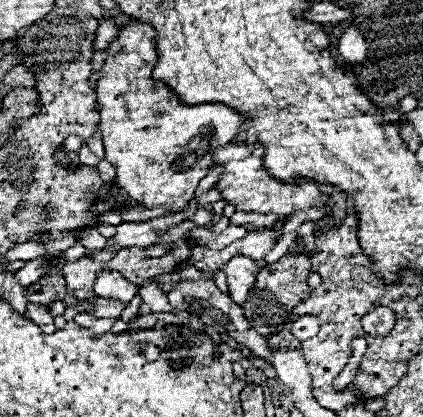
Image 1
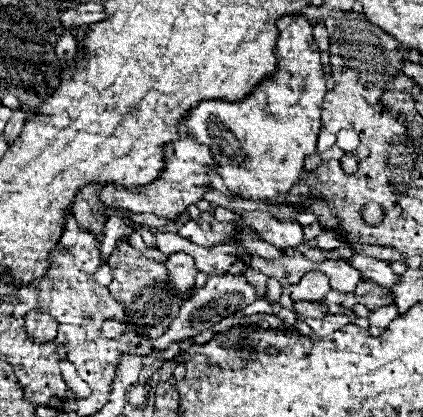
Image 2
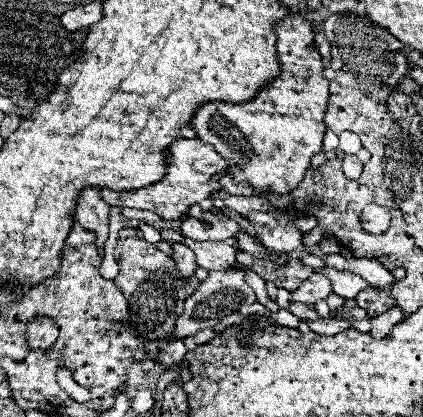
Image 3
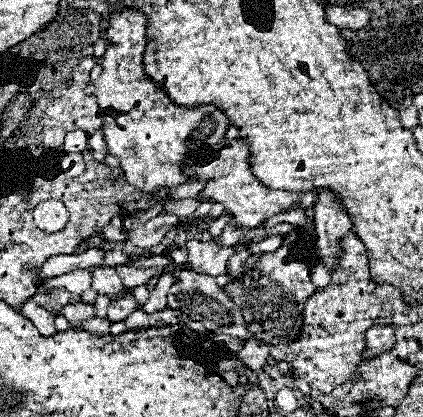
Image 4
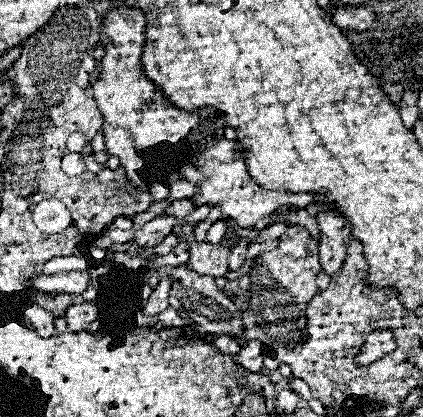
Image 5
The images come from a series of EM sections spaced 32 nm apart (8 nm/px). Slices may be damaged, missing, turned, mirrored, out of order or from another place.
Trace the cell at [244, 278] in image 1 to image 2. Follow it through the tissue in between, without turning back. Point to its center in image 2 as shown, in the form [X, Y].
[181, 267]

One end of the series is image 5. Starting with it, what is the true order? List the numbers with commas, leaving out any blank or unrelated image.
5, 4, 3, 2, 1

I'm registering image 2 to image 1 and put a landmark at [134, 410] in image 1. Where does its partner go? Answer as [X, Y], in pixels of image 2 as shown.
[290, 409]

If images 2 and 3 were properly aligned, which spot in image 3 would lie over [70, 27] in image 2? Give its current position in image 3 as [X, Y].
[74, 28]

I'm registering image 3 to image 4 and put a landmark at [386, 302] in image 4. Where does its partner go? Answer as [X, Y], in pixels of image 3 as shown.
[43, 302]

